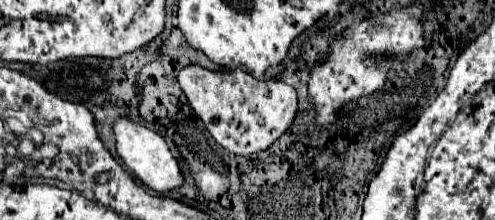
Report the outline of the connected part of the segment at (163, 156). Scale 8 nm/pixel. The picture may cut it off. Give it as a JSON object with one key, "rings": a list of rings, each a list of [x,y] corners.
{"rings":[[[124,114],[124,116],[118,116],[116,122],[114,122],[114,136],[116,136],[116,152],[118,152],[120,160],[148,188],[152,188],[156,192],[170,192],[170,190],[174,190],[174,188],[178,188],[182,184],[180,166],[178,166],[176,158],[172,156],[166,140],[160,134],[156,134],[156,132],[144,128],[144,126],[134,124]]]}

